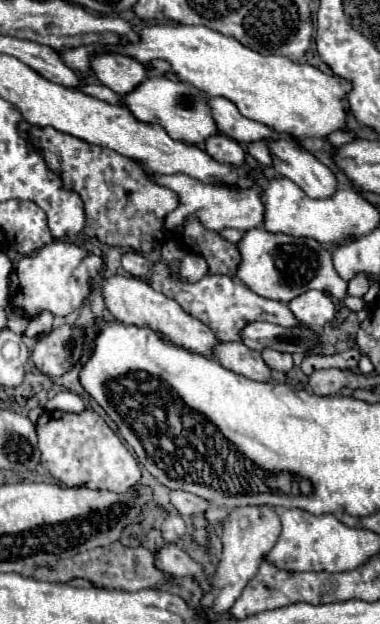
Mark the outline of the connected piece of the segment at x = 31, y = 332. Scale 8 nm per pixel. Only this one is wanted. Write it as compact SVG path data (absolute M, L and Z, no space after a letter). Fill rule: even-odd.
M40 313L38 317L32 317L32 321L26 327L26 337L42 337L52 329L52 315L50 313Z

